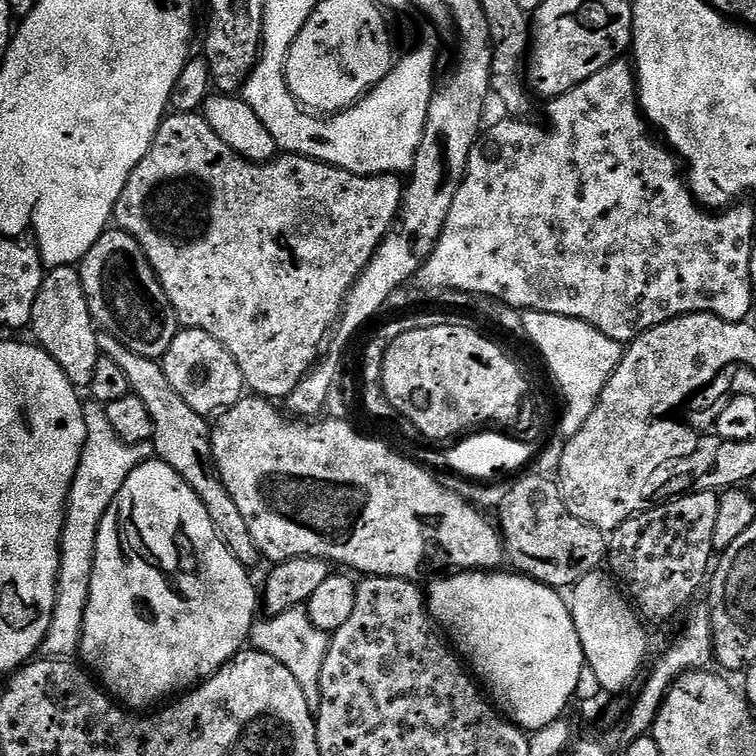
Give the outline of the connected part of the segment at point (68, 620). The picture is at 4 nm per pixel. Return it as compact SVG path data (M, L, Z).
M89 399L84 404L84 421L86 422L86 442L78 462L78 470L74 474L74 482L70 486L68 508L64 512L64 529L60 539L60 569L58 570L58 582L56 583L56 605L50 622L50 630L46 634L42 649L43 655L53 660L66 660L79 653L80 643L82 642L82 626L86 618L86 602L90 598L90 578L94 570L96 539L106 510L110 510L114 498L118 498L118 490L122 490L122 482L126 482L126 478L130 478L130 474L134 470L138 470L138 466L142 466L156 456L156 448L151 440L141 444L122 442L114 434L110 422L106 419L105 405L94 399Z

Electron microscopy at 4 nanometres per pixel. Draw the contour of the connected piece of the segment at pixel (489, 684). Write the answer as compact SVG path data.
M456 570L453 573L426 588L428 614L482 685L491 703L528 734L561 719L568 703L573 703L578 678L586 667L582 642L578 642L578 630L574 630L572 610L565 597L563 600L560 597L563 595L555 588L508 570Z

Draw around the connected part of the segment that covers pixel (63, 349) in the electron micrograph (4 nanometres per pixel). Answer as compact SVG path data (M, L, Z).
M75 267L54 268L45 275L42 286L38 290L38 298L34 298L31 339L58 366L62 366L62 374L77 390L87 390L90 378L94 378L94 366L100 361L98 346L98 329L92 321L92 315L86 302L86 294L82 290L79 271Z

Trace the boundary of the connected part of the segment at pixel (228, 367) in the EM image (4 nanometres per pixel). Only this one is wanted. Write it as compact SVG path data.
M197 328L177 331L174 342L170 342L162 358L162 367L166 382L174 386L178 398L182 398L190 410L205 418L211 417L211 412L219 414L234 407L246 392L242 370L238 370L238 362L234 362L230 350Z

